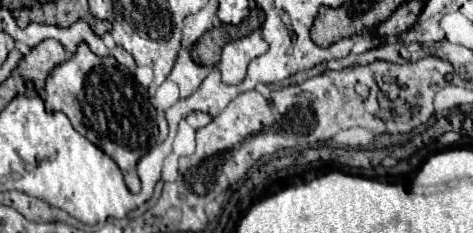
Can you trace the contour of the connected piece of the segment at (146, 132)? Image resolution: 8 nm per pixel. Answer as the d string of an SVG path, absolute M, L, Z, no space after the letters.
M79 44L77 52L51 72L45 94L45 110L63 112L81 136L117 162L127 188L137 194L141 190L137 162L147 154L153 136L159 134L159 128L157 110L135 76L125 66L117 64L115 58L99 58L87 44Z

